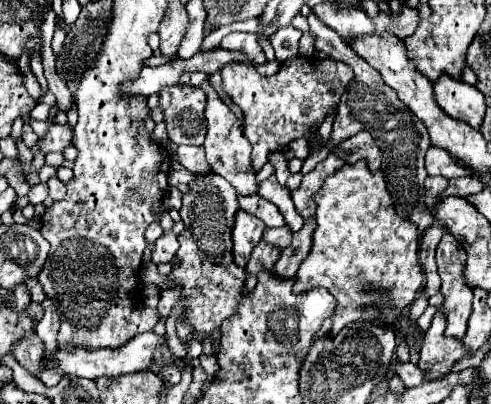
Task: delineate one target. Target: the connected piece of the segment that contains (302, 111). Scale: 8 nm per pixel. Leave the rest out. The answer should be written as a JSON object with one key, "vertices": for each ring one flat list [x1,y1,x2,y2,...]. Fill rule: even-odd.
{"vertices":[[295,56,287,59,286,62,282,62,280,70,276,74,272,74,272,76,262,76,262,74,258,74,258,70,254,66,248,66,248,64,226,64,220,70,220,76,222,76,224,92,244,112,244,134,248,136,248,140,252,144,254,170,260,172,260,168,268,162,270,152,282,152,284,148,288,148,288,144,292,140,308,138,310,130,326,118,328,108,338,104,346,84,352,80,354,72,344,62,335,61,331,58,320,60]]}

